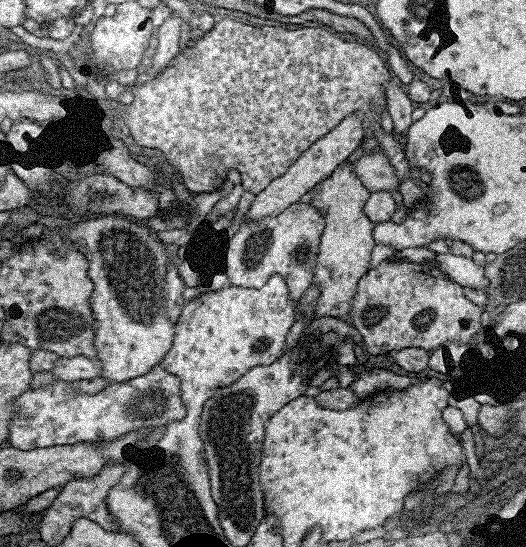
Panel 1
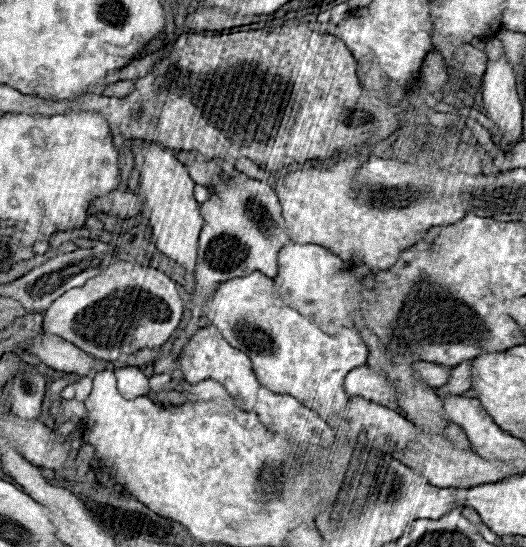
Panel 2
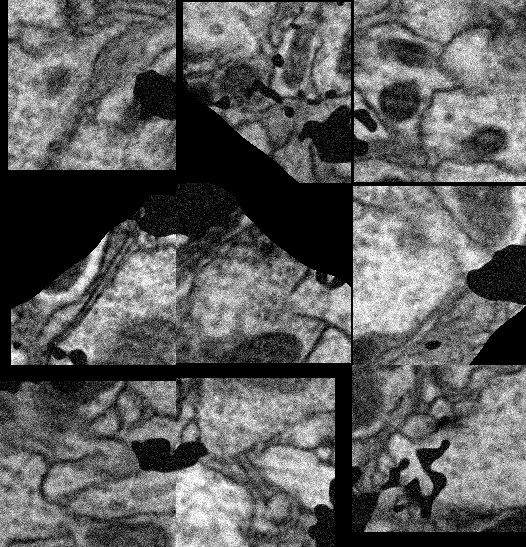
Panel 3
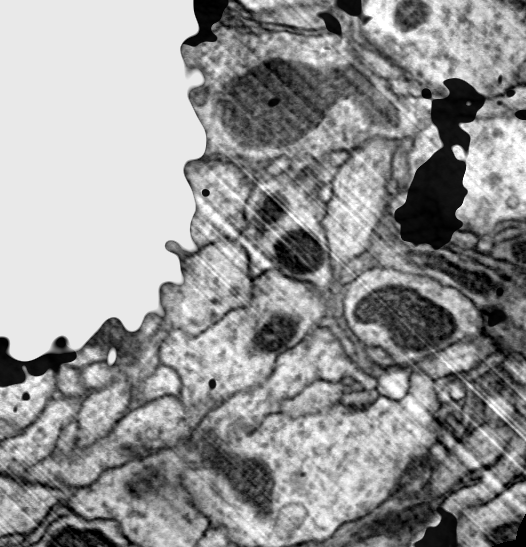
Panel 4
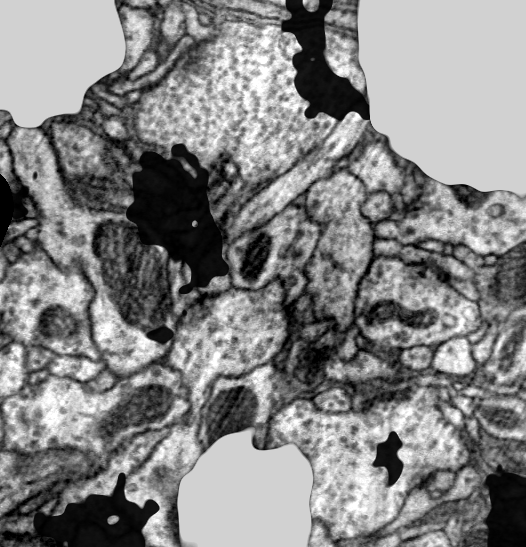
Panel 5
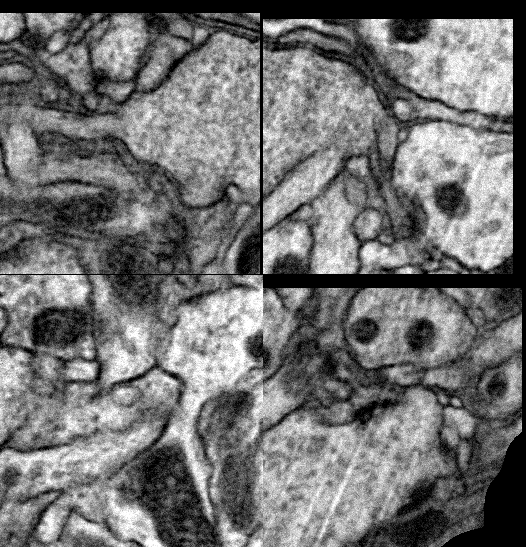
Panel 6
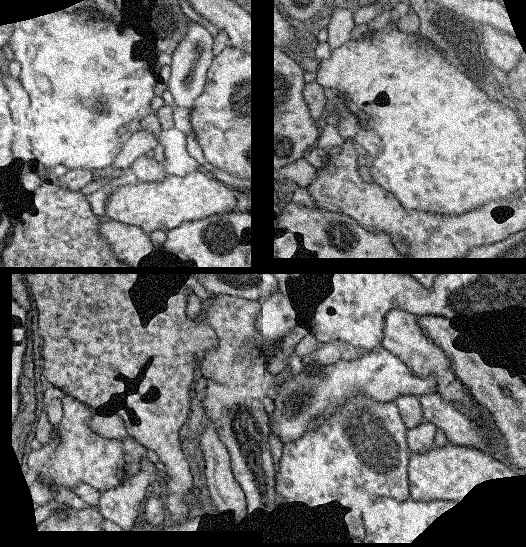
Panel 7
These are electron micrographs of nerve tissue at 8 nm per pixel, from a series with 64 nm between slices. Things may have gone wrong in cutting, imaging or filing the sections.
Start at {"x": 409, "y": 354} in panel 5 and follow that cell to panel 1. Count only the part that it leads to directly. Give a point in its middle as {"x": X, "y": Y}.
{"x": 411, "y": 360}

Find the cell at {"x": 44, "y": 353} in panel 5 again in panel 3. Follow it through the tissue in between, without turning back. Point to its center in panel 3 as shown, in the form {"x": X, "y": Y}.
{"x": 129, "y": 407}

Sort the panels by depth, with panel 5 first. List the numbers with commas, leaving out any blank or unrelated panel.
5, 1, 6, 7, 3, 2, 4

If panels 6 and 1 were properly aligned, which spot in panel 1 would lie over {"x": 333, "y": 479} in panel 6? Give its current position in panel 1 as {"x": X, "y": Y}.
{"x": 337, "y": 465}

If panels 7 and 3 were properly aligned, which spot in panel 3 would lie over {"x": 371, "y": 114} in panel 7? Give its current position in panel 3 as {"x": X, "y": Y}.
{"x": 454, "y": 431}

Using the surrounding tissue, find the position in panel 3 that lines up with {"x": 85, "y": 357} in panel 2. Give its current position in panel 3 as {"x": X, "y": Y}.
{"x": 367, "y": 440}

